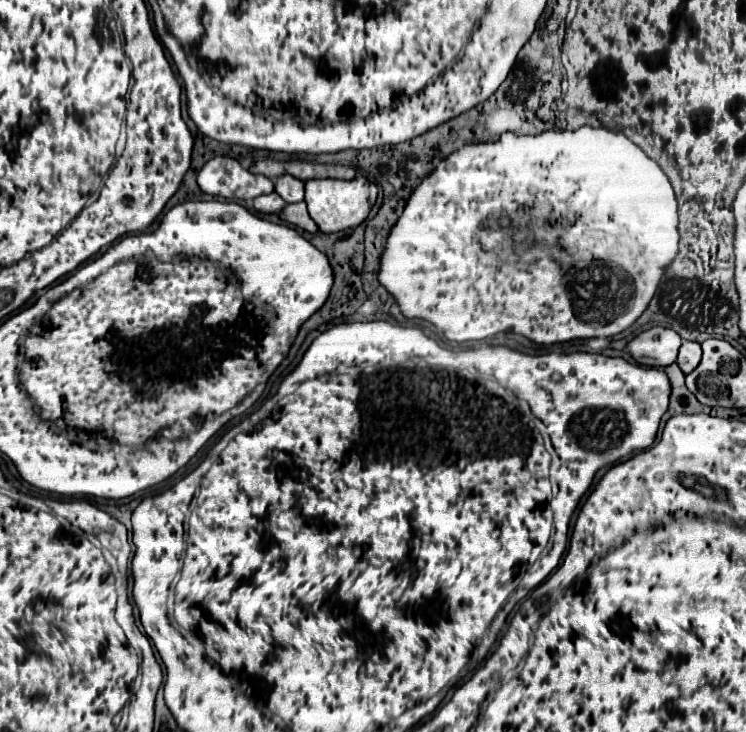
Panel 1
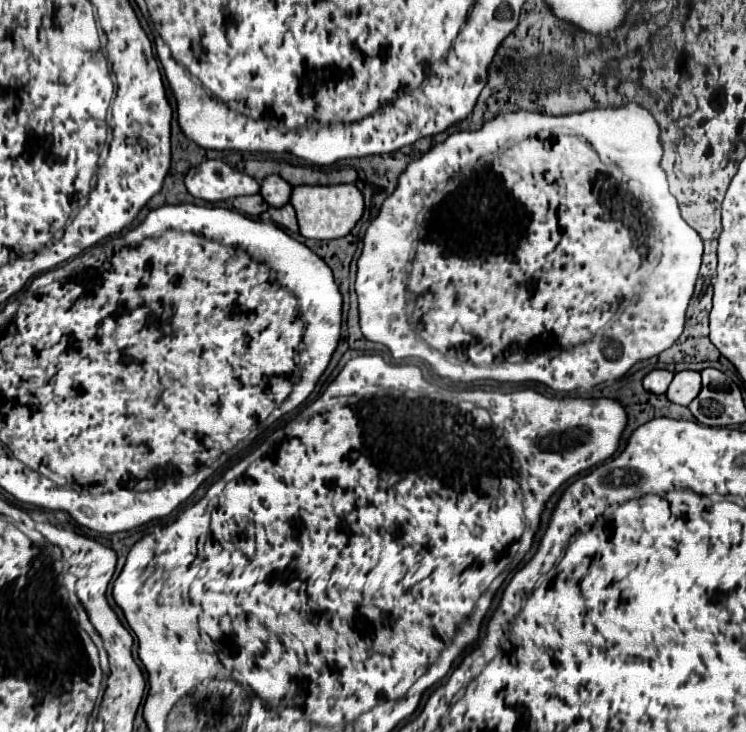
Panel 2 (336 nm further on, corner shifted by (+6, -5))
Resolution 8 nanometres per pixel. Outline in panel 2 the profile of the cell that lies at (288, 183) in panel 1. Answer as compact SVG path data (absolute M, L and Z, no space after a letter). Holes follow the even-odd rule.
M270 175L260 183L260 195L266 199L270 207L286 205L290 199L290 193L292 193L292 185L278 175Z

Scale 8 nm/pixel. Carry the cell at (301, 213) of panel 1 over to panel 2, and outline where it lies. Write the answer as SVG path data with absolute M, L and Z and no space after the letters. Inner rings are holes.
M288 203L288 205L284 205L284 207L278 207L278 209L270 207L270 209L268 209L268 211L262 215L262 219L276 223L276 225L280 225L280 227L288 229L290 233L298 233L298 221L296 221L296 213L294 213L294 207L292 207L290 203Z

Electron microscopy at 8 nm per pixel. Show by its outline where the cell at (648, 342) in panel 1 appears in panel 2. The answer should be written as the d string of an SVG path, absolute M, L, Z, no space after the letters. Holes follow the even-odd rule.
M652 369L644 377L644 389L650 393L664 393L672 381L672 373L668 369Z

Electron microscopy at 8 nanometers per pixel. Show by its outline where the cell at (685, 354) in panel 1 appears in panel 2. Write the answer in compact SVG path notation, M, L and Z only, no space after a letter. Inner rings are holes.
M678 371L666 391L668 399L678 405L688 405L700 391L700 373L698 371Z

